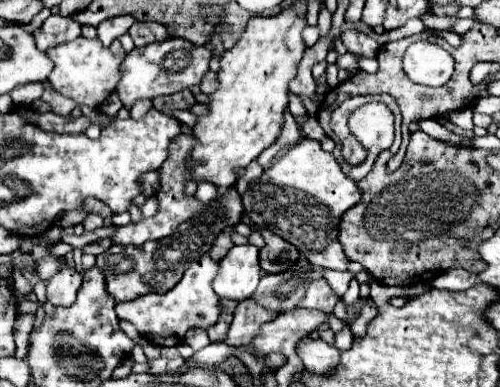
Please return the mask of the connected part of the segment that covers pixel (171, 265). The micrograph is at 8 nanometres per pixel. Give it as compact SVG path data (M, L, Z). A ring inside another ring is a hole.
M235 187L229 188L227 192L218 190L218 196L212 202L208 218L196 218L188 224L182 224L172 236L156 242L146 242L144 246L120 246L120 244L110 246L106 252L96 256L96 264L106 276L108 292L116 298L116 302L132 300L148 292L158 294L168 292L180 282L186 268L192 262L200 260L202 250L210 248L214 238L222 231L230 231L231 227L240 223L243 214L242 199Z

